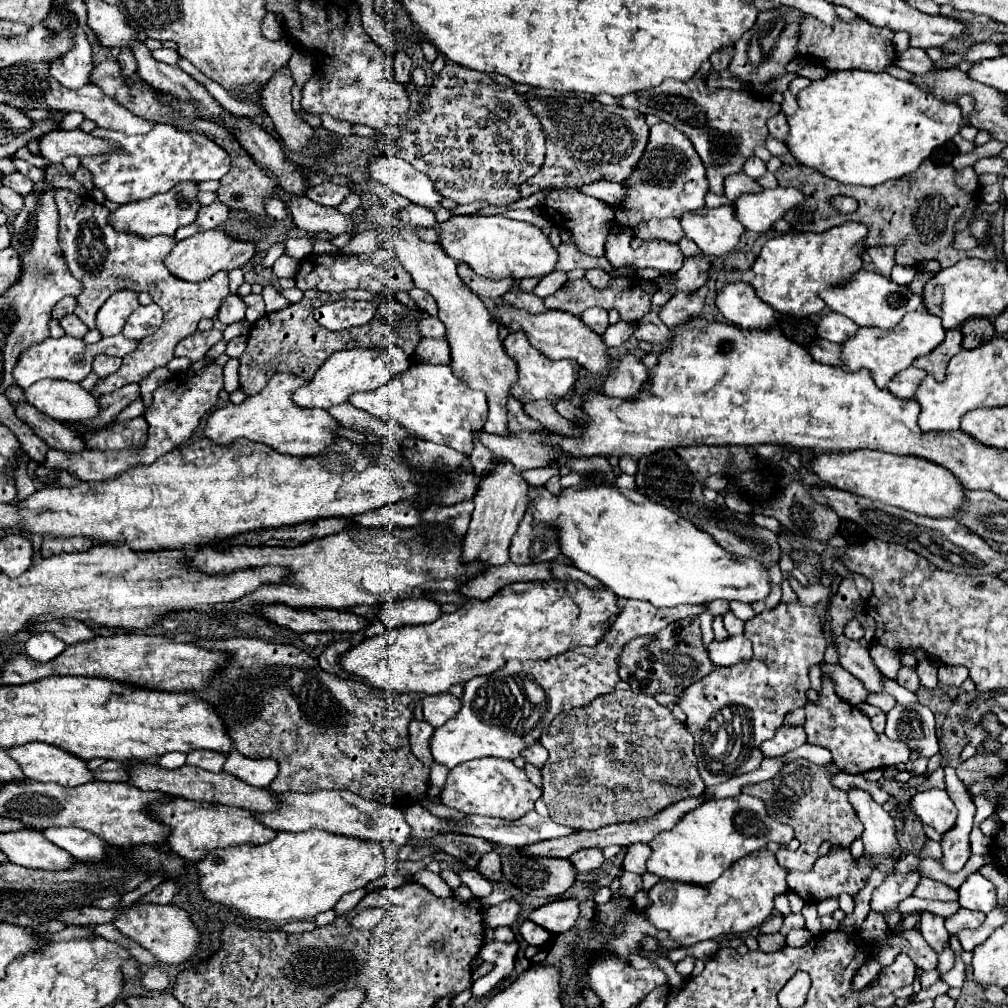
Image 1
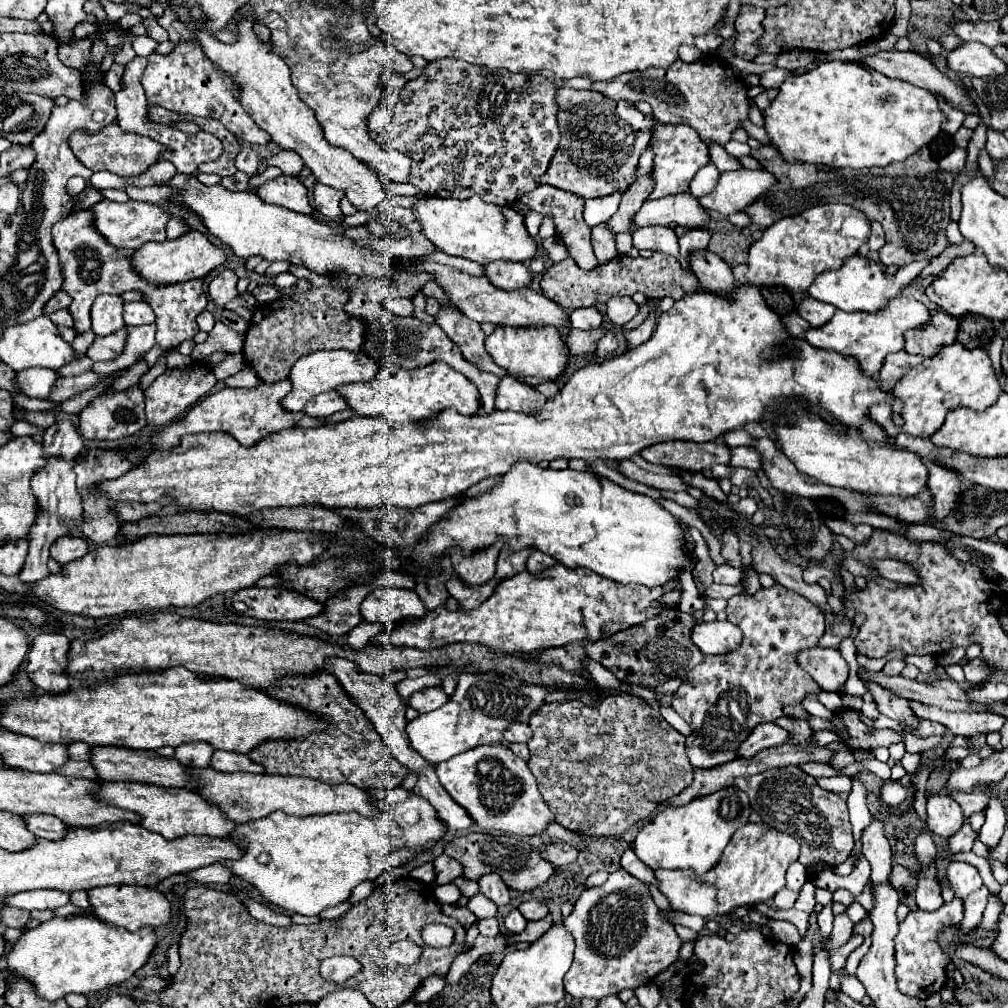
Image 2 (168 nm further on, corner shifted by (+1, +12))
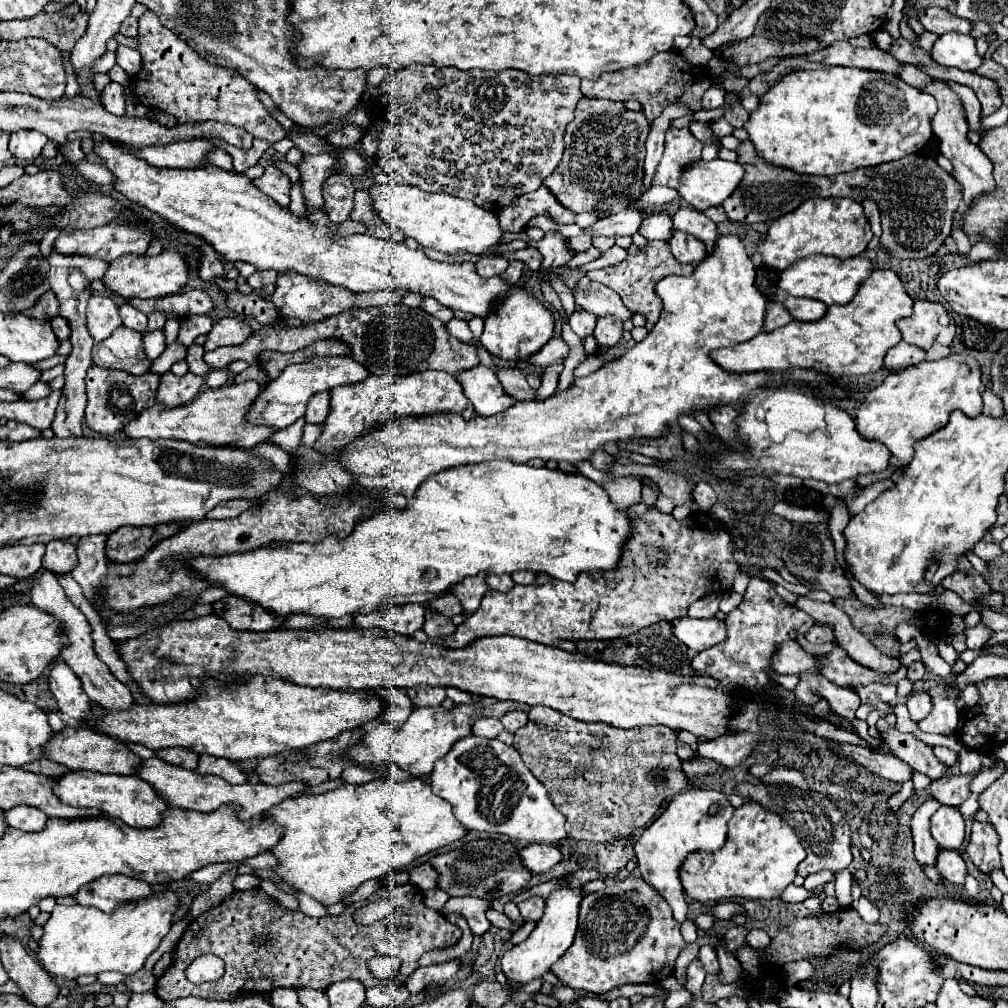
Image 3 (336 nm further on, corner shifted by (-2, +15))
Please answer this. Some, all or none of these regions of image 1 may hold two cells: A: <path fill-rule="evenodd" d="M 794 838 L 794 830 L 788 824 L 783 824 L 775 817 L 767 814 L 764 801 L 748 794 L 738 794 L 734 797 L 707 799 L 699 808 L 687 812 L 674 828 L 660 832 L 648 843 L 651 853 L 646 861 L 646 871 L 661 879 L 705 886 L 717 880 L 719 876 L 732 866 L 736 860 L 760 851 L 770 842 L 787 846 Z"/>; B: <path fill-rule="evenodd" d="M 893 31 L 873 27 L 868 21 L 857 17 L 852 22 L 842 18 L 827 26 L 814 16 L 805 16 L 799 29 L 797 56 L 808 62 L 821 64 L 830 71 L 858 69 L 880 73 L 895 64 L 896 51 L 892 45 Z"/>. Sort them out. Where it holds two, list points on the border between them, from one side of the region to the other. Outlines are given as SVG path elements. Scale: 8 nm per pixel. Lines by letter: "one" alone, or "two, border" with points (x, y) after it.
A: one
B: one

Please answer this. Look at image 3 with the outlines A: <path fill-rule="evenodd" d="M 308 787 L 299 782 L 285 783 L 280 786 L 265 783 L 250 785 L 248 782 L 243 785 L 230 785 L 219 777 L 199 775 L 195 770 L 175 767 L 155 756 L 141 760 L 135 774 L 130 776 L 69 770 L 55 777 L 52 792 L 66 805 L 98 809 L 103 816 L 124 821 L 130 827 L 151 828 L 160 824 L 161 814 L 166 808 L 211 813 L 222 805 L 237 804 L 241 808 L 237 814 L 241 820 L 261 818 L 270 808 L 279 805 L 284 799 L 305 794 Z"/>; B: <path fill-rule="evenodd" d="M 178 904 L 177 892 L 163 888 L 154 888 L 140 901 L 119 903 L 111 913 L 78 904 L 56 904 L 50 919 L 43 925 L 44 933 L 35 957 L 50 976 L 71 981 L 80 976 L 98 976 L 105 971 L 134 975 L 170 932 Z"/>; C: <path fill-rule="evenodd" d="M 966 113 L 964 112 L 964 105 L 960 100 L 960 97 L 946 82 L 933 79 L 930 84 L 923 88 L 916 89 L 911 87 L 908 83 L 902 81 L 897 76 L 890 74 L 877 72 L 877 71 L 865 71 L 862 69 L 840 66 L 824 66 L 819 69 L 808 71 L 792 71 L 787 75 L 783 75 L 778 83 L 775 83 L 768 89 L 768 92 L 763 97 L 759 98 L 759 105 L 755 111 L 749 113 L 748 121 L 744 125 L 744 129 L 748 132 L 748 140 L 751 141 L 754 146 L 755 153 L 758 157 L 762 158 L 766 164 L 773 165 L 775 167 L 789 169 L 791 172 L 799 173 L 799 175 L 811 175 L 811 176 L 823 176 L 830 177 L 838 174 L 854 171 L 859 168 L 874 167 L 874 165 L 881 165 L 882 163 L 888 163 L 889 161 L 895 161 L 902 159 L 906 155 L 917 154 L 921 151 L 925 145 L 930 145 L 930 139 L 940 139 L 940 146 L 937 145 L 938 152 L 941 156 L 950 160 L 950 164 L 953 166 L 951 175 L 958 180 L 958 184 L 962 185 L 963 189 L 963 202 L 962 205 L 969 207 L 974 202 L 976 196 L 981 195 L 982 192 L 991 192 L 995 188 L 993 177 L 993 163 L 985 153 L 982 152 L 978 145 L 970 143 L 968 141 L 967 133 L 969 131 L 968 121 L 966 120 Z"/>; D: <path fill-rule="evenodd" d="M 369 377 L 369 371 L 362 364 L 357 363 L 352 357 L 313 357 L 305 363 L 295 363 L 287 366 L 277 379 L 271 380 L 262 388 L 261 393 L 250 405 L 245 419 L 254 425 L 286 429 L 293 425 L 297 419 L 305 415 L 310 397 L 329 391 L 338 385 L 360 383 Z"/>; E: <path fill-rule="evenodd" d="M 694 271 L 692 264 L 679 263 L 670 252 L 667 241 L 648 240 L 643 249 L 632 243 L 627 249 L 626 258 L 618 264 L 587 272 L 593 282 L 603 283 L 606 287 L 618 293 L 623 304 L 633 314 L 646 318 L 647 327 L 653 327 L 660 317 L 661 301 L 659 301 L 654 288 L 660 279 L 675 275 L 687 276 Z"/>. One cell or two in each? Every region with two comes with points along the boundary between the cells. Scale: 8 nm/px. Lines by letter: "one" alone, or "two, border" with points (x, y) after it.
A: two, border (134, 775), (143, 779), (167, 807)
B: one
C: two, border (918, 90), (927, 92), (936, 102), (936, 111), (930, 121), (934, 138)
D: one
E: one

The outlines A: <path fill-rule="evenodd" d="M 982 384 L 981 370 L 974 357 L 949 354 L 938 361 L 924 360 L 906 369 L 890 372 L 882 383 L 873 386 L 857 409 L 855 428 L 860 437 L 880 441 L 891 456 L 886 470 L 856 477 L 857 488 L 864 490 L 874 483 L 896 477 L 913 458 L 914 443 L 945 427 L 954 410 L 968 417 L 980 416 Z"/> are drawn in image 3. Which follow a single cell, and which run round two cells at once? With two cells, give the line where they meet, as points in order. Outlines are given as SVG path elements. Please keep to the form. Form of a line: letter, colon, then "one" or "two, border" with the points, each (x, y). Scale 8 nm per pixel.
A: one

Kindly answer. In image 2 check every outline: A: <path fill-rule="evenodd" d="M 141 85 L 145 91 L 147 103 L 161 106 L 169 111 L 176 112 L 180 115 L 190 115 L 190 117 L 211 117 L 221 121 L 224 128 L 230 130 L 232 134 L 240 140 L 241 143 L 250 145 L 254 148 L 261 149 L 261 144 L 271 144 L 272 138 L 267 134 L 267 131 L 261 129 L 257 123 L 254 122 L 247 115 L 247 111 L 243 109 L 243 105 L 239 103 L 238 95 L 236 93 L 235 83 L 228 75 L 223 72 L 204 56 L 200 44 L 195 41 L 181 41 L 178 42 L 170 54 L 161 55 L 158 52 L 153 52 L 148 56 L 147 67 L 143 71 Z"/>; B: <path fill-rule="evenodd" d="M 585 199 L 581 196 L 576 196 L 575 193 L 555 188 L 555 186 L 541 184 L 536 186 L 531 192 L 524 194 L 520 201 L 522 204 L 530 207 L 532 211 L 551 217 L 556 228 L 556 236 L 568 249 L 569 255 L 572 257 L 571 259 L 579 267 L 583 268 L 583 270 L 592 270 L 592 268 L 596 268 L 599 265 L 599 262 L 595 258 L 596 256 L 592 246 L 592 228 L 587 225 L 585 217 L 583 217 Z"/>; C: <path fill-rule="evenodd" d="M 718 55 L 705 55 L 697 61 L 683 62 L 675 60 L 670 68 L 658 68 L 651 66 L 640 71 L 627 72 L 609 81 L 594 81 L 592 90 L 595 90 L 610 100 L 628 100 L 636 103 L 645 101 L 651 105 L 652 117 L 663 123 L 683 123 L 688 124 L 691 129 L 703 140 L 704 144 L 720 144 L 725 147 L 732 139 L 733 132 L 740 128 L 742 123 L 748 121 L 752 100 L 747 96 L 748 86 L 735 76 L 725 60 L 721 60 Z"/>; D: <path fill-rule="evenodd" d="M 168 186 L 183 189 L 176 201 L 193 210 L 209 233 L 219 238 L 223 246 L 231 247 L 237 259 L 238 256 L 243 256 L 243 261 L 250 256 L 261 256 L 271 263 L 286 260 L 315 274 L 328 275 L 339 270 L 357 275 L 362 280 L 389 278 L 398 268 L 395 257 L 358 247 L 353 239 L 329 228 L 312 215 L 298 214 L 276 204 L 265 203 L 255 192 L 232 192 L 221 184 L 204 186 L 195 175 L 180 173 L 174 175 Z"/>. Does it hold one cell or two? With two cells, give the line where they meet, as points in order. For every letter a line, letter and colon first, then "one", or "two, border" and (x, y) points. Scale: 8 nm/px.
A: one
B: one
C: one
D: one

